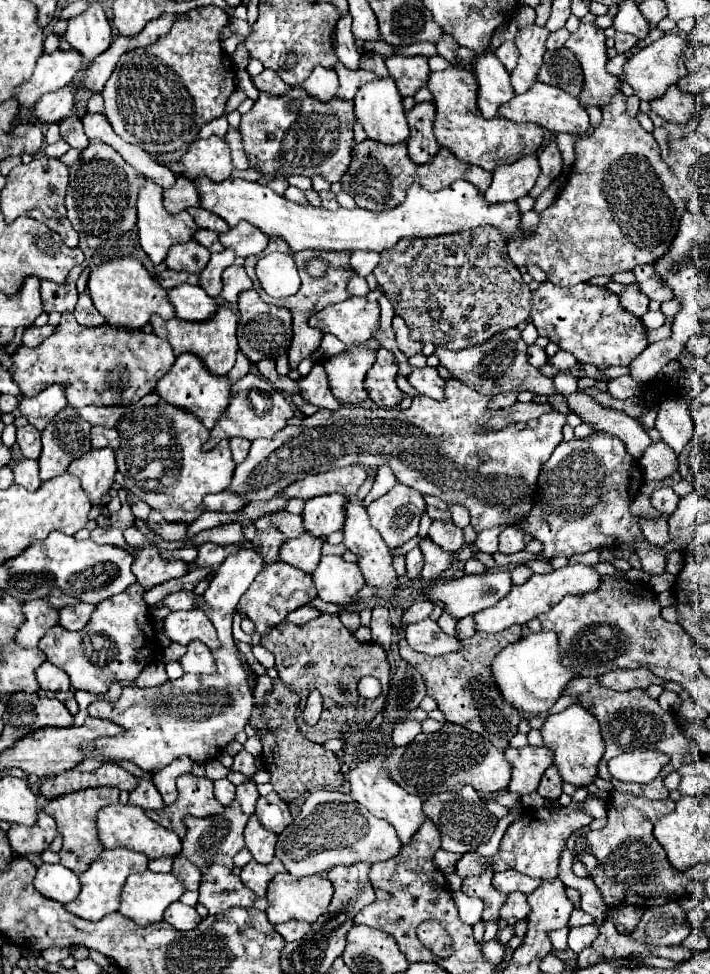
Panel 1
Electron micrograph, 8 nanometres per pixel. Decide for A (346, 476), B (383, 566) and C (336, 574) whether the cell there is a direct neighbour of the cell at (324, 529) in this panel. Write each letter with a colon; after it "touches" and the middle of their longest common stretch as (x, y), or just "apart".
A: touches (327, 493)
B: touches (343, 514)
C: apart

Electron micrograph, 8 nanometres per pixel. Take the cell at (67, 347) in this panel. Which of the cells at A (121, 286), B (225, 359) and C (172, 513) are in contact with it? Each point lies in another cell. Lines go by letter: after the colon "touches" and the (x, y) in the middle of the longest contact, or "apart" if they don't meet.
A: touches (122, 328)
B: touches (167, 341)
C: touches (138, 399)

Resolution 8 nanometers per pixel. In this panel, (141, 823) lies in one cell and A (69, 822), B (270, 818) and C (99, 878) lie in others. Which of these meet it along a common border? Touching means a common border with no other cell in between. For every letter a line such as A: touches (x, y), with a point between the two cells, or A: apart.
A: touches (96, 823)
B: apart
C: touches (130, 848)

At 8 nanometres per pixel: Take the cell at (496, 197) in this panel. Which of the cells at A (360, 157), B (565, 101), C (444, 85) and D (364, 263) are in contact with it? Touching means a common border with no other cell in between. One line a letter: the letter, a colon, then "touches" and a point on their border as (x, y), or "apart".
A: touches (489, 184)
B: apart
C: touches (513, 162)
D: apart

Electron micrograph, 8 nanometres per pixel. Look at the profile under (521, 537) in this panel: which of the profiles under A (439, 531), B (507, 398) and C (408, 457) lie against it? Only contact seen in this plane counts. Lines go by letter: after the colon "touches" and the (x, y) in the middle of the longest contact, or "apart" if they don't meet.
A: apart
B: apart
C: touches (509, 526)

